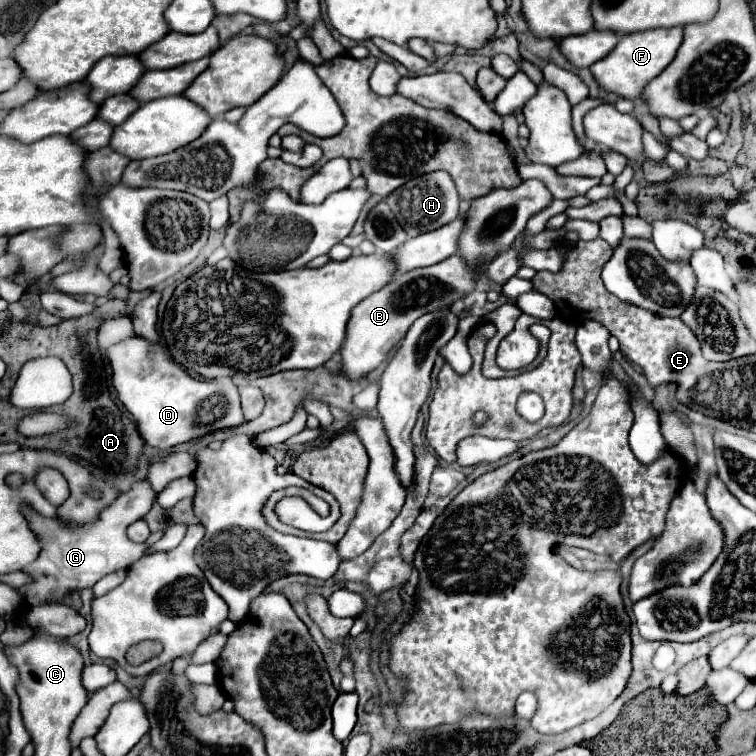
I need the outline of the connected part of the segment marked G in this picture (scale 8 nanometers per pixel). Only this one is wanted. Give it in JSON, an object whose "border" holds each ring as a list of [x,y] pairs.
{"border":[[[136,480],[132,488],[116,498],[112,506],[102,510],[102,516],[96,524],[88,526],[62,526],[56,520],[48,520],[40,516],[30,506],[22,508],[22,514],[26,516],[30,528],[36,532],[36,536],[42,542],[42,552],[36,562],[24,568],[34,580],[22,588],[18,588],[26,598],[62,598],[66,592],[92,588],[100,578],[104,578],[110,572],[116,572],[120,568],[132,566],[144,552],[144,544],[134,544],[126,538],[126,528],[144,518],[144,514],[152,508],[158,494],[152,488],[150,480]]]}

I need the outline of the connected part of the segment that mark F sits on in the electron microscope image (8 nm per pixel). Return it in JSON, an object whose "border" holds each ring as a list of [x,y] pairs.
{"border":[[[676,26],[676,30],[648,30],[644,34],[628,34],[628,38],[618,40],[616,48],[608,56],[592,64],[590,72],[602,90],[634,100],[640,96],[640,86],[644,86],[644,82],[650,82],[672,62],[680,42],[682,26]]]}

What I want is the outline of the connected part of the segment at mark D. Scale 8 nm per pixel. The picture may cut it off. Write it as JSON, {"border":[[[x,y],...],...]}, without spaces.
{"border":[[[128,338],[108,352],[118,398],[138,422],[138,430],[154,448],[170,448],[208,432],[244,422],[238,388],[230,376],[194,380],[174,362],[162,342],[152,346],[142,338]]]}

